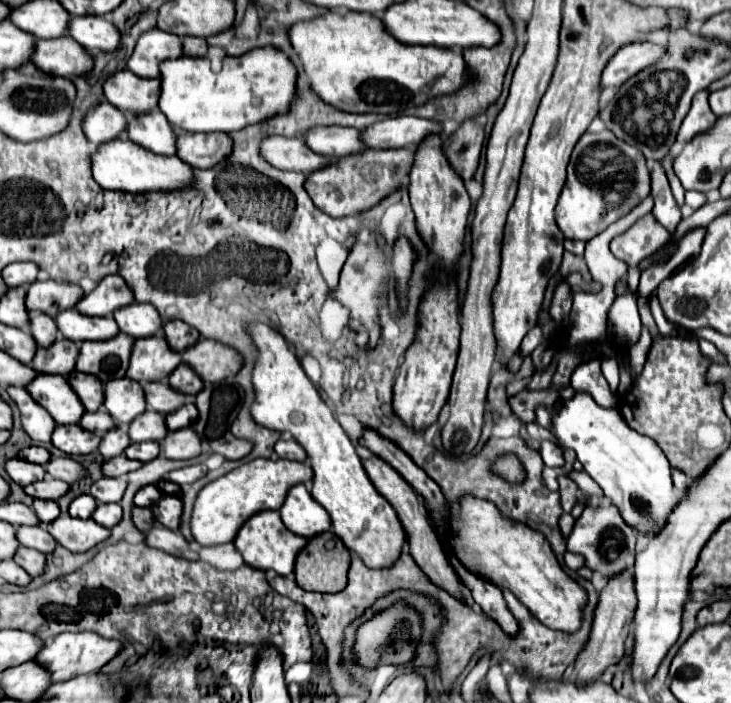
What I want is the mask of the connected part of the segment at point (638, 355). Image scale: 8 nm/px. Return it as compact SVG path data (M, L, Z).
M643 325L641 331L640 339L629 349L632 378L636 378L641 373L652 344L652 337L648 328Z

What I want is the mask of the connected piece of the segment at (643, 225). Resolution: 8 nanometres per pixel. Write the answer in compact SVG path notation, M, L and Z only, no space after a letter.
M647 214L641 220L637 220L625 234L611 240L611 252L615 258L627 262L629 266L637 266L657 248L665 246L665 242L679 240L687 230L691 228L687 228L685 220L681 220L675 234L669 234L661 224L655 222L651 214Z

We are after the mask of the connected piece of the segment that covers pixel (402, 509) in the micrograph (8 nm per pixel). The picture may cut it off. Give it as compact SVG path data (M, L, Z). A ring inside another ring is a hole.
M373 458L369 462L363 462L373 486L377 488L377 492L387 498L387 502L393 506L393 510L397 512L399 520L401 520L401 526L405 530L405 536L407 536L407 546L409 546L409 552L411 556L415 558L415 562L421 566L421 570L425 570L425 574L441 588L447 588L455 598L461 598L463 600L463 592L461 592L461 586L459 586L459 578L453 570L453 566L449 564L449 558L447 558L447 552L443 550L441 542L439 542L439 536L437 532L433 530L431 522L429 522L429 516L425 514L425 508L421 506L421 500L417 498L417 492L413 488L407 486L407 482L387 464L383 462L381 458Z

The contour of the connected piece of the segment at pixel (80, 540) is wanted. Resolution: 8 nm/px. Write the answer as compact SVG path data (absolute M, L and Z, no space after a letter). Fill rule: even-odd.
M61 514L45 528L57 540L57 544L61 544L71 552L85 552L109 536L109 528L99 526L91 518L81 520L81 518L71 518L67 514Z

